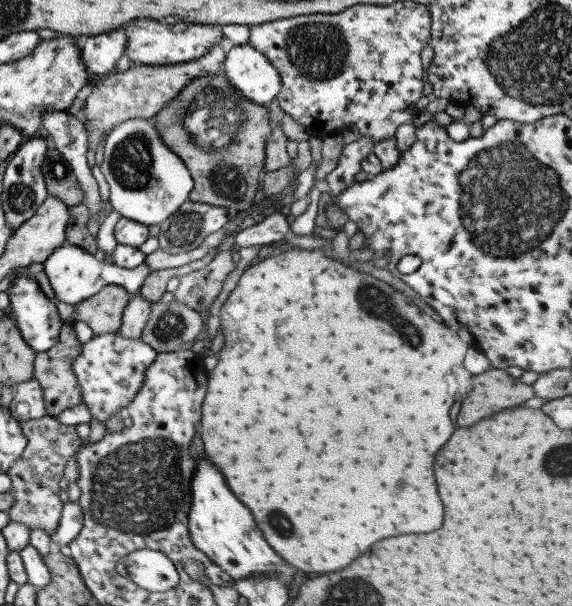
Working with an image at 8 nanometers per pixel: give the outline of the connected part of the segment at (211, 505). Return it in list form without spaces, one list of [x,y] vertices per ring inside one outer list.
[[[198,459],[191,487],[194,489],[191,495],[188,527],[194,547],[205,553],[235,581],[273,573],[290,587],[294,577],[294,567],[288,565],[284,559],[280,559],[270,544],[266,543],[262,531],[256,527],[252,519],[252,513],[226,487],[220,469],[216,469],[208,459]]]

